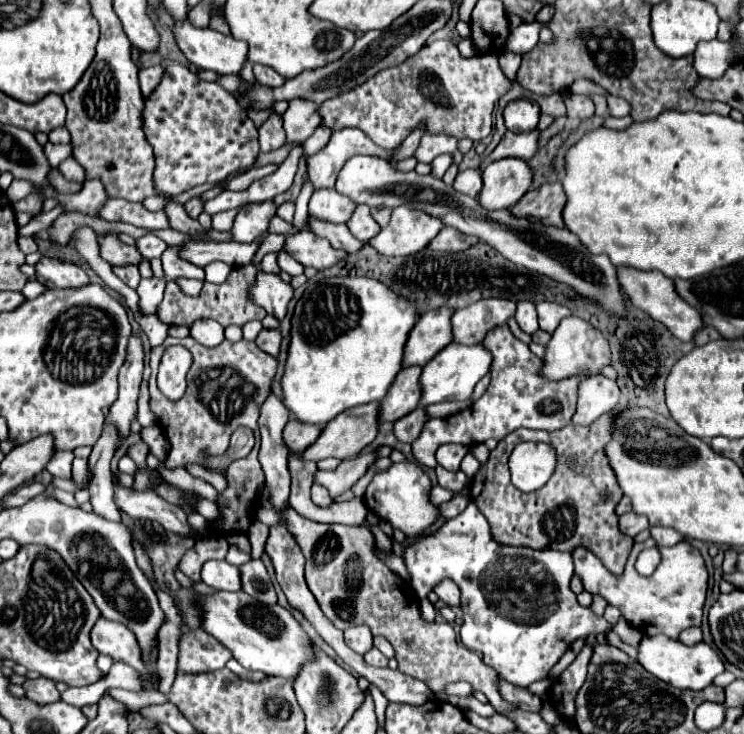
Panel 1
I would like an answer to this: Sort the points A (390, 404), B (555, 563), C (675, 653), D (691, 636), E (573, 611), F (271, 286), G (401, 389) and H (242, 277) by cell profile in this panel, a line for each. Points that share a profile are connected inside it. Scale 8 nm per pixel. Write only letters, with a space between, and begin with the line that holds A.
A G
B E
C
D
F
H

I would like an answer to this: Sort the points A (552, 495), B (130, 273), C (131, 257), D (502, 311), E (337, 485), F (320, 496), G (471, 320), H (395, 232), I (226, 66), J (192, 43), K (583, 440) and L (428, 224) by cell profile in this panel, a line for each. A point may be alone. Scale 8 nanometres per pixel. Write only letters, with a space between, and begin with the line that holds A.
A K
B
C
D G
E
F
H L
I J

